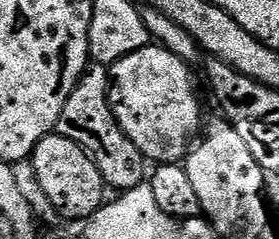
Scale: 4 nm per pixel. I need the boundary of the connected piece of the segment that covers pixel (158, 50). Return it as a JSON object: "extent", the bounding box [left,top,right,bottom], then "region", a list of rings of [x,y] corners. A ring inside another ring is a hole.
{"extent":[107,44,202,163],"region":[[[156,44],[139,48],[108,67],[107,97],[115,120],[146,159],[154,158],[154,163],[180,163],[202,129],[201,102],[189,70],[190,63]]]}

